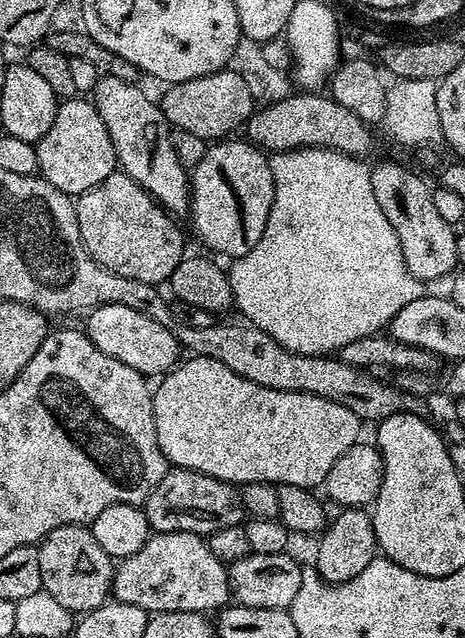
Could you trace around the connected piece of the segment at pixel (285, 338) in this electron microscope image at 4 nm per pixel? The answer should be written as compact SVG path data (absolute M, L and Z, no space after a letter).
M293 148L290 152L275 152L269 156L271 174L275 182L275 198L271 206L271 214L267 218L267 226L263 230L263 238L255 247L228 265L229 281L233 291L233 304L242 312L248 323L254 324L259 330L271 334L279 346L291 350L295 354L308 356L328 356L340 353L343 346L355 342L359 338L376 336L388 329L389 323L407 306L407 302L415 302L423 294L422 281L416 280L407 270L407 262L403 258L403 250L399 246L399 238L395 230L391 230L391 222L387 222L383 210L379 210L379 202L375 200L375 190L371 188L371 168L364 159L348 156L330 148Z

